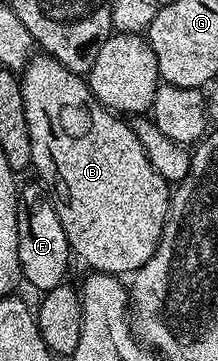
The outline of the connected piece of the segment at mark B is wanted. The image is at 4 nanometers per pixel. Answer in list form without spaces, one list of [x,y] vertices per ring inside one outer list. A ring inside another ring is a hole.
[[[34,55],[28,60],[22,72],[19,74],[20,86],[22,87],[22,103],[26,107],[26,127],[30,127],[30,155],[32,156],[31,168],[36,169],[38,176],[44,180],[44,185],[49,189],[50,200],[58,219],[62,223],[62,230],[66,233],[71,252],[76,257],[80,256],[89,266],[89,270],[98,273],[111,273],[113,275],[131,275],[139,271],[154,255],[158,243],[162,239],[164,224],[168,218],[168,206],[170,204],[170,183],[154,171],[142,143],[138,139],[135,128],[131,124],[127,125],[123,116],[117,115],[111,109],[106,108],[92,94],[92,89],[88,86],[87,80],[79,73],[72,73],[62,63],[58,63],[47,55]]]

